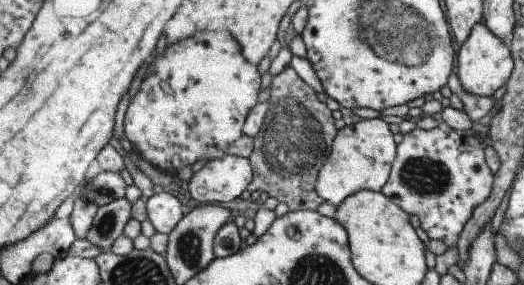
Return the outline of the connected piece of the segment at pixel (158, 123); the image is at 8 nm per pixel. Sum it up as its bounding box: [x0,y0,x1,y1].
[124,31,261,175]

